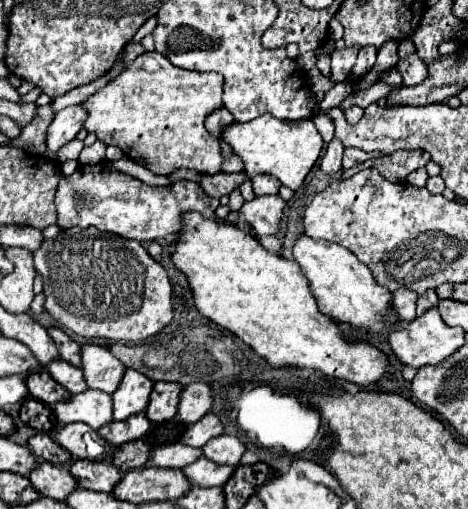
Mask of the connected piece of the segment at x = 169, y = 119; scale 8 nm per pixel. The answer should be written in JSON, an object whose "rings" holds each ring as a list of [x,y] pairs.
{"rings":[[[144,52],[132,64],[124,66],[124,70],[112,78],[104,88],[94,92],[82,102],[82,108],[88,112],[84,128],[94,132],[98,140],[106,146],[118,146],[130,156],[134,162],[146,166],[154,174],[168,176],[178,168],[190,168],[200,174],[218,174],[222,172],[222,150],[218,138],[204,128],[206,116],[222,106],[222,76],[216,72],[190,72],[172,66],[158,52]]]}

